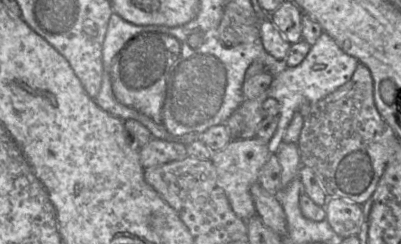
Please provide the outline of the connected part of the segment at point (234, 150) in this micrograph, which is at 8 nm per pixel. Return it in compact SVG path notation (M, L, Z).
M257 137L242 140L232 139L222 150L212 154L211 161L216 169L218 185L225 192L232 210L244 221L248 221L256 215L250 188L258 182L259 173L270 155L268 145Z

